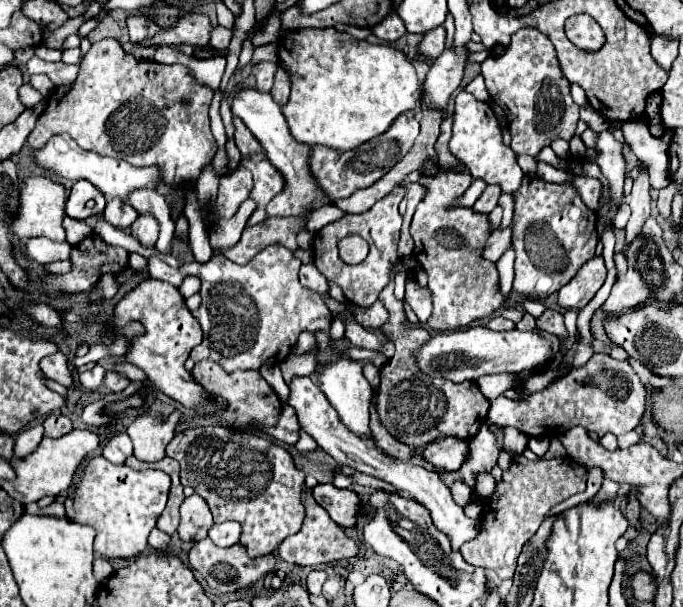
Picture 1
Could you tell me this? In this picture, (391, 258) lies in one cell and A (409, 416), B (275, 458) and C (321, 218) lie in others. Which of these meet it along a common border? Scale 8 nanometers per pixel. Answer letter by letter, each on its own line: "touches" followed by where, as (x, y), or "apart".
A: touches (384, 288)
B: apart
C: touches (330, 222)

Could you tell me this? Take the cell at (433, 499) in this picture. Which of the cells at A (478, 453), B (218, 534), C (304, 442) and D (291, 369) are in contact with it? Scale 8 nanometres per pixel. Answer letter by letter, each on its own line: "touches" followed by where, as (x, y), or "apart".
A: touches (441, 481)
B: apart
C: touches (310, 434)
D: touches (299, 375)

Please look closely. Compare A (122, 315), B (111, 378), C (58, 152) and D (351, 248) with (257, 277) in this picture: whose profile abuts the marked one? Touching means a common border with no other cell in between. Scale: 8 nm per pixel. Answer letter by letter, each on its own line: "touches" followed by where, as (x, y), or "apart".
A: touches (202, 332)
B: apart
C: touches (143, 189)
D: apart

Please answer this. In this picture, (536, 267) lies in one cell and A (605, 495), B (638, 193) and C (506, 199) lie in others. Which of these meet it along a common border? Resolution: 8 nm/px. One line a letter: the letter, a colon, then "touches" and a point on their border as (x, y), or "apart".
A: apart
B: apart
C: touches (514, 209)

